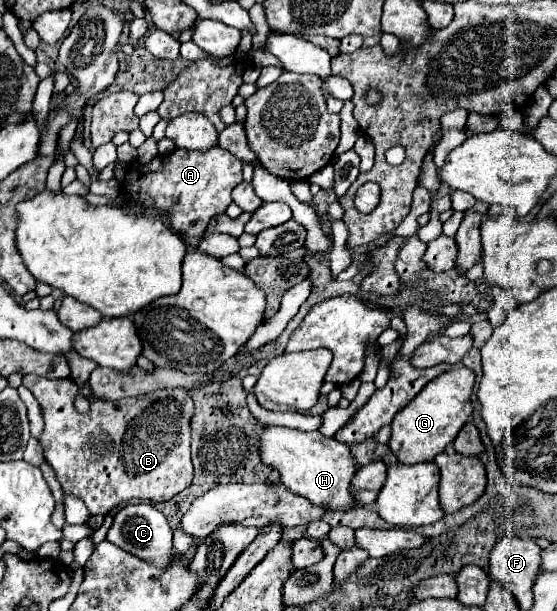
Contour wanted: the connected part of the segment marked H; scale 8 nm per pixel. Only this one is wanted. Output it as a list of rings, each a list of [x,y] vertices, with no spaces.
[[[267,426],[267,430],[261,434],[259,450],[261,460],[279,470],[281,482],[291,492],[327,510],[353,510],[355,498],[351,490],[351,480],[359,466],[347,444],[341,444],[335,438],[327,438],[317,430],[301,432],[293,428]]]

